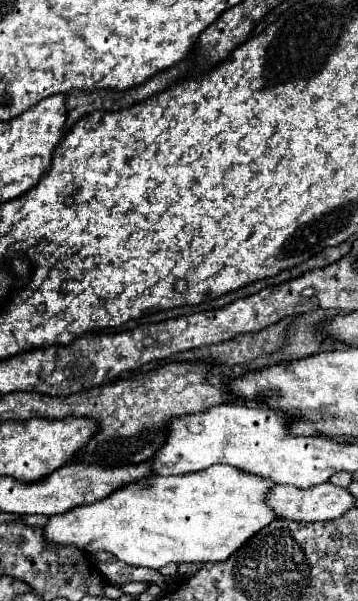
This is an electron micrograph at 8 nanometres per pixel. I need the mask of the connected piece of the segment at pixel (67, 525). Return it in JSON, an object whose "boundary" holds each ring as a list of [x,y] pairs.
{"boundary":[[[211,466],[203,472],[183,474],[183,476],[151,476],[147,486],[129,484],[111,496],[97,500],[93,504],[77,506],[61,516],[51,516],[43,528],[43,536],[51,544],[77,546],[85,552],[107,550],[117,560],[131,566],[145,566],[159,570],[169,562],[223,562],[237,548],[241,548],[255,532],[277,520],[273,508],[265,502],[267,492],[275,486],[267,478],[257,478],[253,474],[243,474],[233,466]]]}

